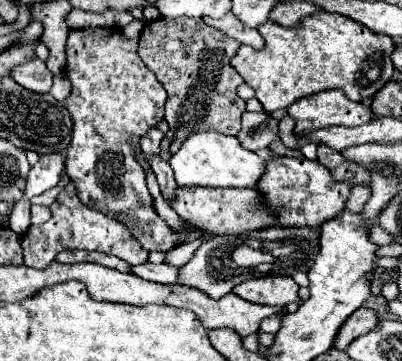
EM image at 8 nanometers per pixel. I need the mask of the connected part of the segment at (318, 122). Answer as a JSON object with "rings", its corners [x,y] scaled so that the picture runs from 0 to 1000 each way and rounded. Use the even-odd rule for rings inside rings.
{"rings":[[[821,247],[776,269],[756,269],[716,296],[716,319],[731,330],[731,368],[761,374],[826,346],[886,352],[915,341],[930,319],[915,285],[876,285],[856,258]]]}

